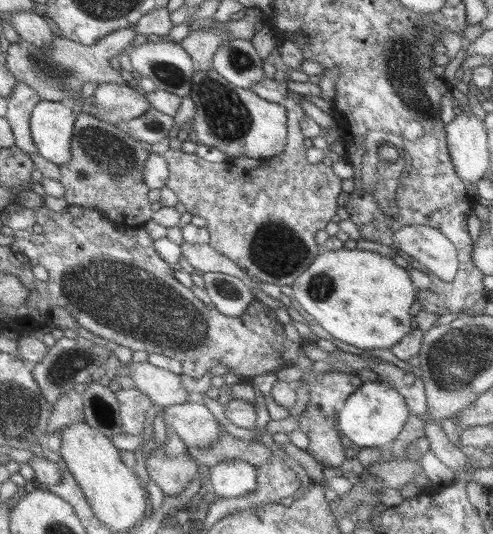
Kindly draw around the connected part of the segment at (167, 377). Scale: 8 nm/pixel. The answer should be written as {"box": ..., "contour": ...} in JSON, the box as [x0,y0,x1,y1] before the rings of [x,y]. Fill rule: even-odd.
{"box":[129,362,196,408],"contour":[[[131,362],[129,367],[131,367],[131,378],[135,382],[135,387],[149,394],[158,406],[167,408],[196,399],[183,387],[181,375],[173,371],[161,369],[149,362]]]}

